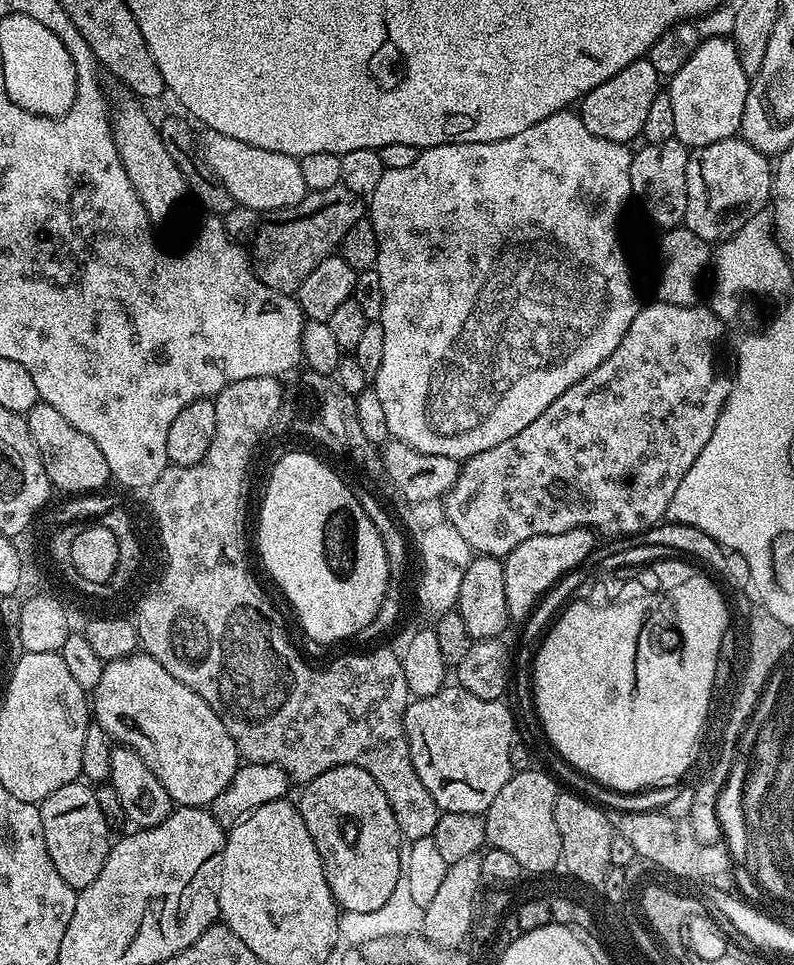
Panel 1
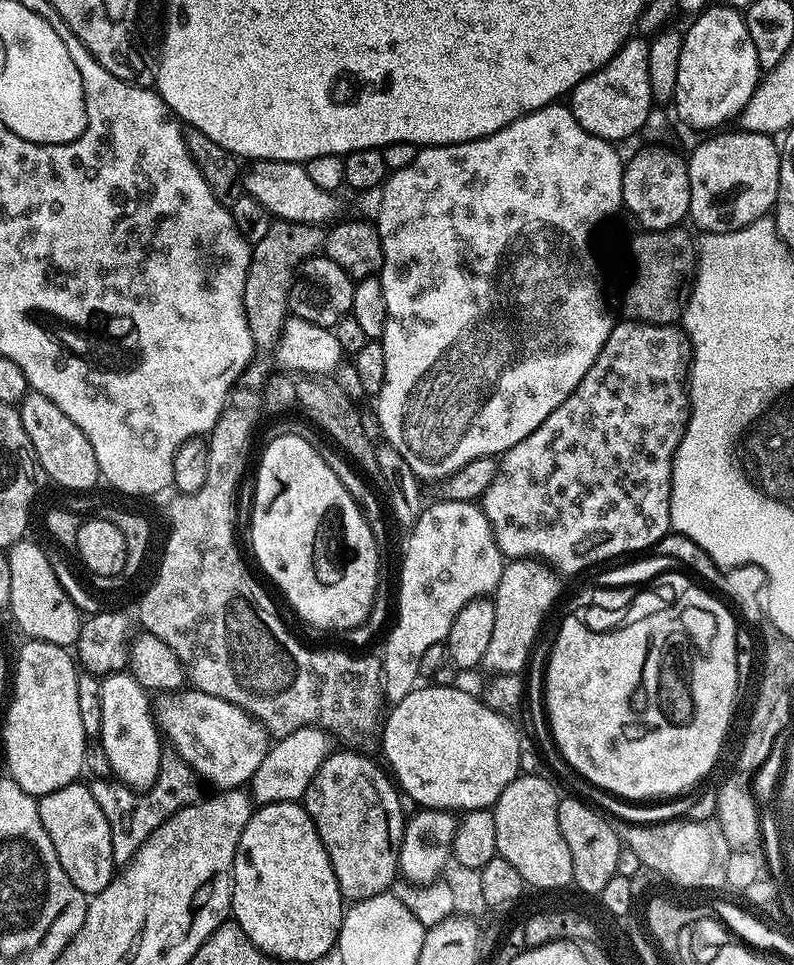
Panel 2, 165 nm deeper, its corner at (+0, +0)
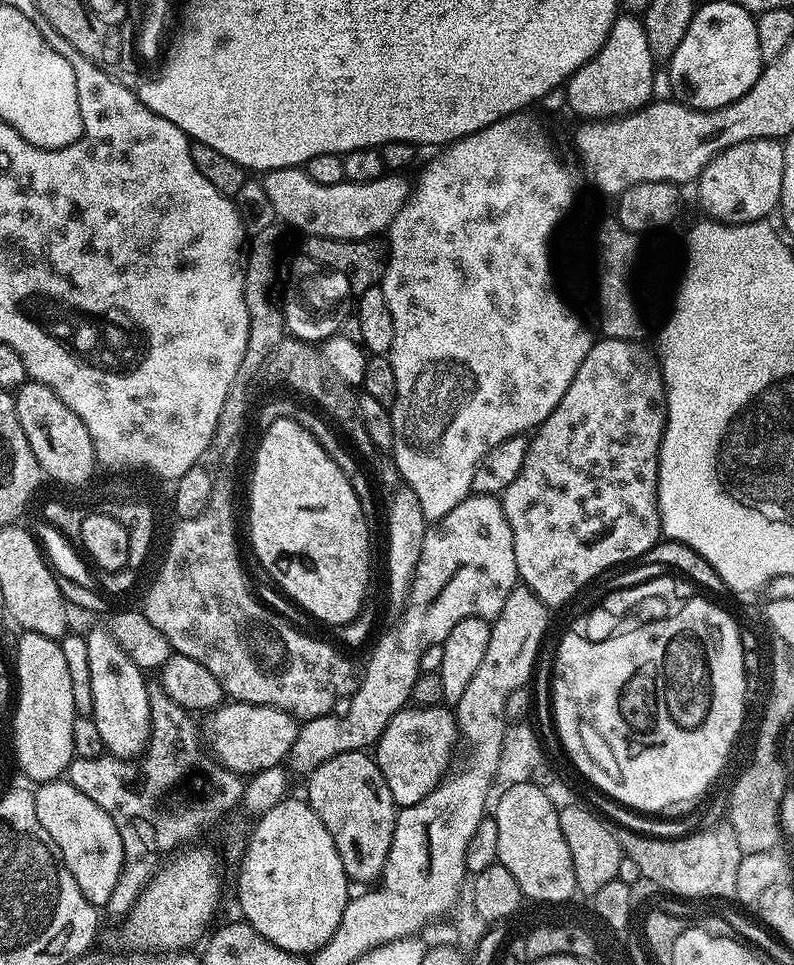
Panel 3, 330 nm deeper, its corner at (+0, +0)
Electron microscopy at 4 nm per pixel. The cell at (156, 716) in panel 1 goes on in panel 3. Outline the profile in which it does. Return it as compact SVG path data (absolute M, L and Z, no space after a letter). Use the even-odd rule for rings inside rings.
M228 702L215 709L210 719L211 751L230 771L241 774L255 774L267 768L283 765L289 759L298 731L297 717L281 708L271 708L265 704Z

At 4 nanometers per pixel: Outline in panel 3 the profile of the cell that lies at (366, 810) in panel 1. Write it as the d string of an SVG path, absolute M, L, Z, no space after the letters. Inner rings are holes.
M364 750L338 754L307 773L306 780L306 802L318 814L322 826L326 826L330 838L334 838L349 881L379 881L390 854L398 805L392 800L390 786L386 786L375 759Z

